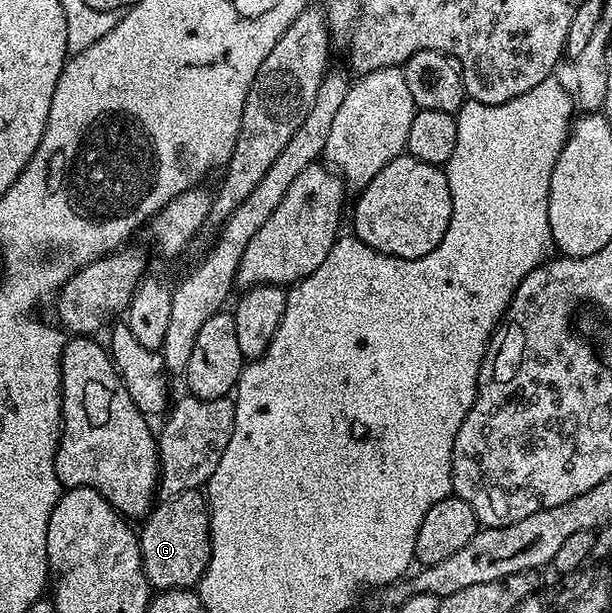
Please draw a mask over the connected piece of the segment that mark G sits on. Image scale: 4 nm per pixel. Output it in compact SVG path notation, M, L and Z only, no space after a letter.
M188 489L162 500L154 504L140 525L141 562L150 586L157 591L200 586L209 562L209 503L206 494Z

